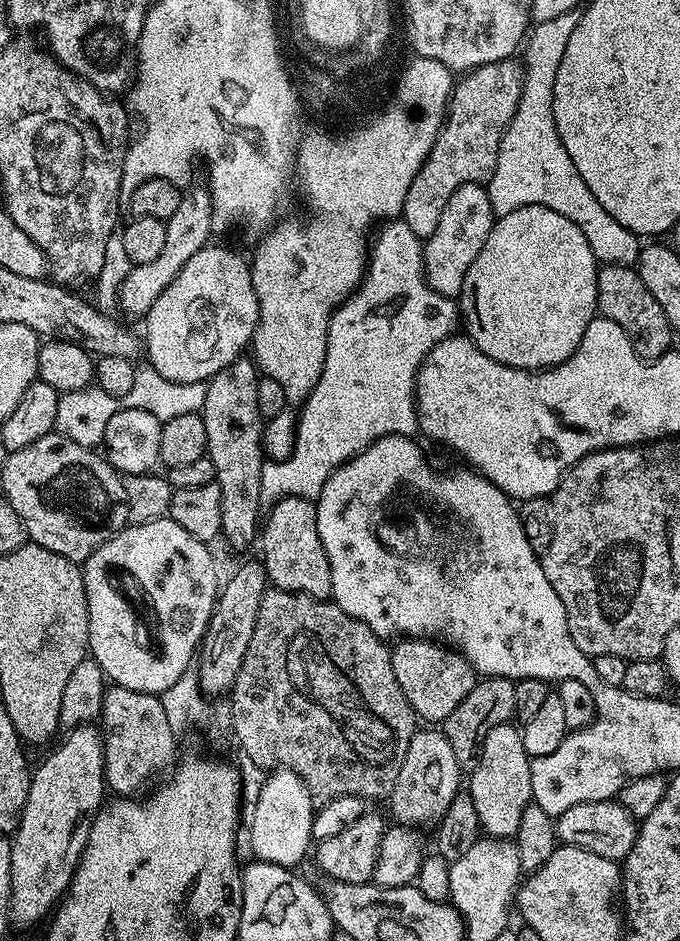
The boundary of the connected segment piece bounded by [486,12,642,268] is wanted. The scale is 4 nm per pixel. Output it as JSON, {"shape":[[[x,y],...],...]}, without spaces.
{"shape":[[[567,12],[566,14],[558,14],[558,18],[550,18],[550,22],[542,22],[536,24],[535,27],[527,33],[526,43],[522,48],[522,71],[524,73],[524,81],[522,82],[522,94],[518,98],[518,110],[514,110],[514,118],[509,122],[508,129],[504,131],[504,137],[500,143],[498,150],[498,162],[494,166],[494,174],[486,181],[488,197],[490,198],[490,206],[497,217],[510,214],[514,210],[518,210],[522,206],[546,206],[550,210],[558,210],[558,214],[562,214],[562,218],[570,218],[570,222],[574,222],[574,226],[578,226],[578,230],[582,230],[582,235],[586,237],[586,242],[590,242],[590,250],[594,254],[594,258],[601,265],[617,264],[618,266],[633,267],[636,259],[640,256],[642,247],[641,237],[635,236],[630,230],[626,230],[626,226],[622,226],[622,222],[614,222],[614,218],[610,218],[610,214],[606,214],[599,202],[594,198],[594,194],[590,194],[590,186],[586,186],[586,182],[582,182],[582,174],[578,174],[578,170],[574,166],[574,162],[570,162],[570,154],[566,154],[566,146],[562,146],[562,138],[558,138],[558,126],[554,126],[554,78],[558,78],[558,66],[562,62],[562,54],[566,54],[566,42],[570,42],[570,34],[574,34],[574,26],[576,25],[576,12]]]}

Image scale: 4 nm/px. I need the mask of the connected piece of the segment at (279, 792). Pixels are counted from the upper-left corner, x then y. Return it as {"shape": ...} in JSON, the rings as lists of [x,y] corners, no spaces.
{"shape":[[[291,770],[273,771],[264,781],[262,794],[258,794],[258,806],[254,806],[250,814],[252,825],[248,828],[248,840],[252,843],[251,855],[257,860],[295,869],[313,847],[313,815],[314,801],[304,779]]]}

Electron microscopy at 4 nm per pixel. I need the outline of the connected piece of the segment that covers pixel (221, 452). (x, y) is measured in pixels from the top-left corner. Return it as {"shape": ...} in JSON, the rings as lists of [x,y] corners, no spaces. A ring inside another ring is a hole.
{"shape":[[[241,358],[218,370],[207,381],[202,415],[206,422],[207,457],[214,462],[214,483],[222,494],[222,540],[240,552],[255,543],[260,520],[262,466],[266,462],[262,443],[262,417],[258,410],[258,369],[251,359]]]}

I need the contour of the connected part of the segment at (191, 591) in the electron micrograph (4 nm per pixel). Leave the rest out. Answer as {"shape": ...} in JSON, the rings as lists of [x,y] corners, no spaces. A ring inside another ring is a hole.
{"shape":[[[170,518],[146,522],[145,524],[129,523],[117,536],[110,538],[94,554],[90,554],[88,560],[83,561],[82,571],[84,574],[84,589],[86,590],[86,602],[88,603],[88,651],[91,659],[98,662],[100,669],[104,671],[105,677],[115,687],[126,690],[138,690],[139,692],[150,692],[162,694],[182,678],[182,674],[189,671],[191,662],[197,655],[200,641],[204,638],[204,632],[208,629],[208,623],[212,617],[212,610],[216,607],[216,597],[218,595],[218,580],[216,584],[216,564],[212,561],[213,549],[207,544],[203,544],[198,538],[186,534],[178,522]]]}

